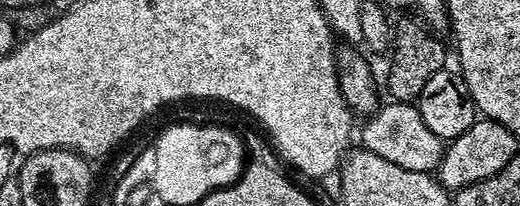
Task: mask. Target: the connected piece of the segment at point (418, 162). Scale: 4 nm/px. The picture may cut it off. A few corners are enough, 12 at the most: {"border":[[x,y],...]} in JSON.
{"border":[[382,103],[360,147],[403,170],[436,173],[443,142],[416,103]]}

